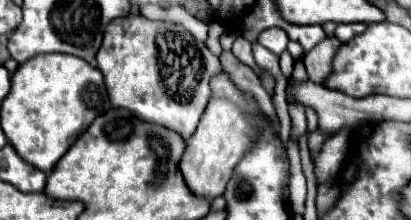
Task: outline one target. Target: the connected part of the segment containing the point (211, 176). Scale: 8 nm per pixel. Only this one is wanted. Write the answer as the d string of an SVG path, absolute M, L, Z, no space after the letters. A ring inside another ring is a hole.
M210 99L198 123L198 129L186 141L186 151L180 161L180 171L192 195L202 197L210 203L220 197L224 193L228 177L232 177L236 161L240 161L244 149L248 149L248 141L252 141L252 133L248 133L248 121L240 113L240 109L236 109L236 105L232 105L230 101Z

